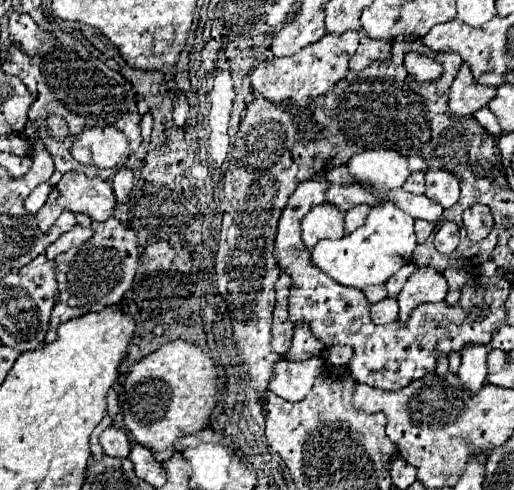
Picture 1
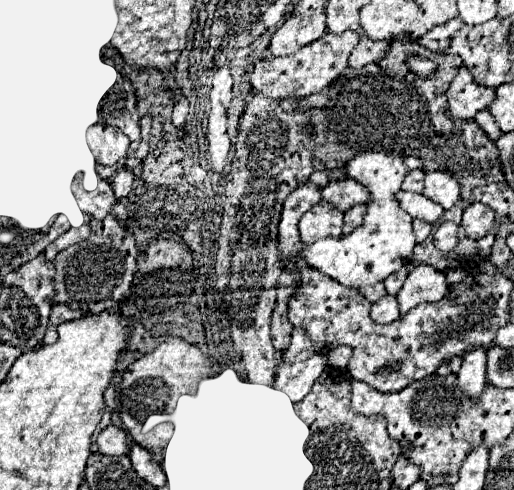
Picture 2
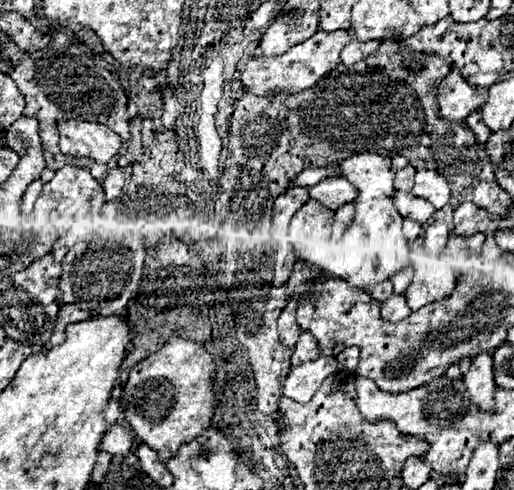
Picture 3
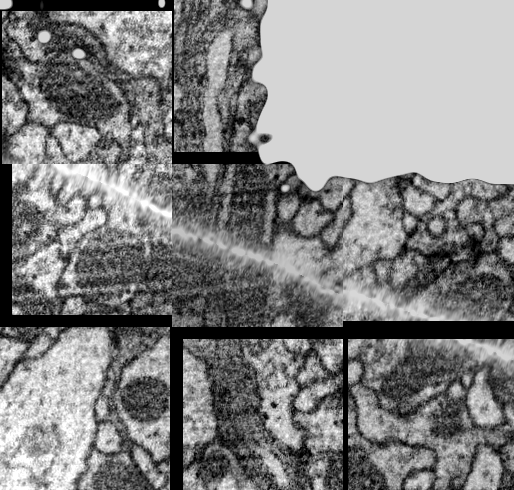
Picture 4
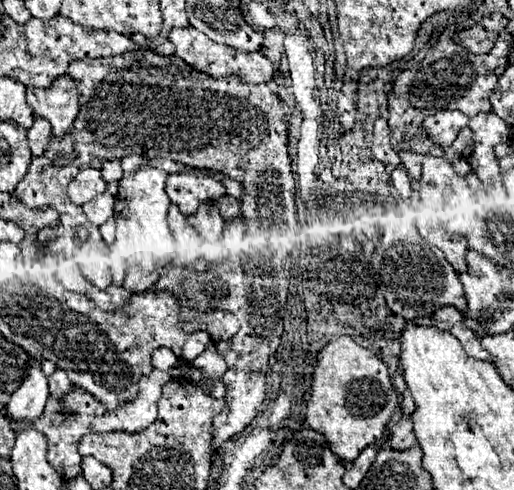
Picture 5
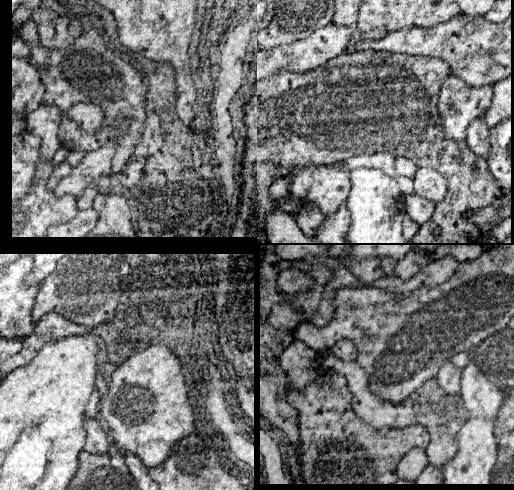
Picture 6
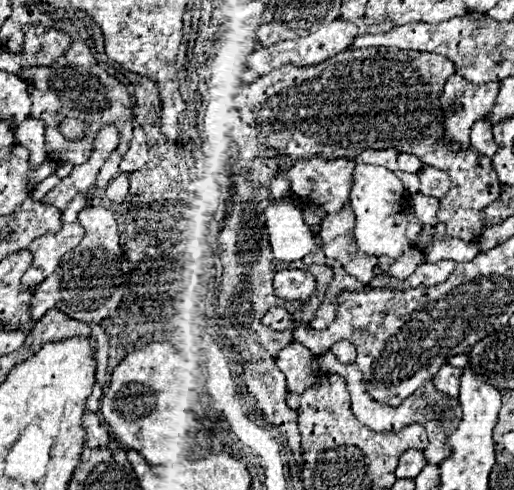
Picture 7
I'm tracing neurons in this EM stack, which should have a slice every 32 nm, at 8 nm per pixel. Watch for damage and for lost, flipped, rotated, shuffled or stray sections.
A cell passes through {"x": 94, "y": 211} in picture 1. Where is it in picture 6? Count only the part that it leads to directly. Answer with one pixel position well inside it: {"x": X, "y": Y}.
{"x": 95, "y": 170}

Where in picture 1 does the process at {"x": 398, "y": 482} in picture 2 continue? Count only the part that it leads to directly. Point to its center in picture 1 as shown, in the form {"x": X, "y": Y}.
{"x": 403, "y": 474}

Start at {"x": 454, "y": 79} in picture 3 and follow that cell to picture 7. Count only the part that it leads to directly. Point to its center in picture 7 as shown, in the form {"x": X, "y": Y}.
{"x": 463, "y": 104}

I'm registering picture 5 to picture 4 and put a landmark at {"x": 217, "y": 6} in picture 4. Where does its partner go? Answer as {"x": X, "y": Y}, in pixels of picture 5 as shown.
{"x": 302, "y": 19}

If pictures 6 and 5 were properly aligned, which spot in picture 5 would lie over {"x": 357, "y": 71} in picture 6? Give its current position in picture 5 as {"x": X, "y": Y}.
{"x": 161, "y": 73}

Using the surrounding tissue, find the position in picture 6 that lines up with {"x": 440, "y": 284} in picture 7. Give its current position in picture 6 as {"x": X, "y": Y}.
{"x": 442, "y": 283}

